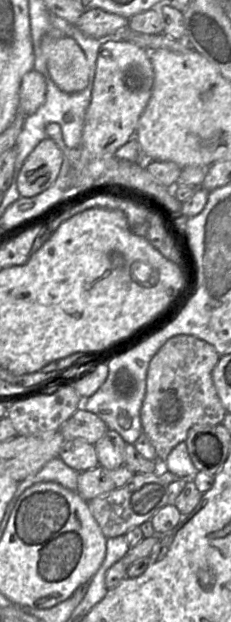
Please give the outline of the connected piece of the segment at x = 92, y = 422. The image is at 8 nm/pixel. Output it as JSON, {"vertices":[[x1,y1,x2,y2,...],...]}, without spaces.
{"vertices":[[77,410,61,427,65,440,81,439,95,445,108,431,104,421,86,410]]}

